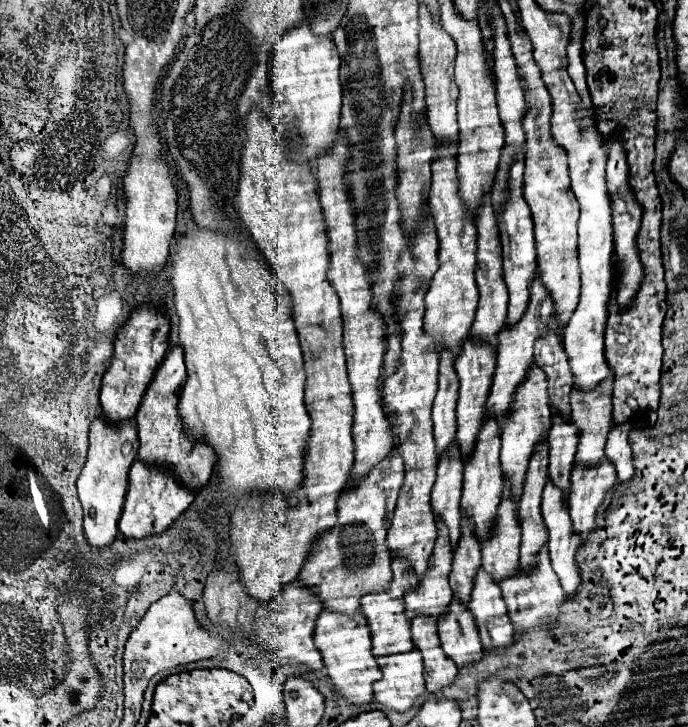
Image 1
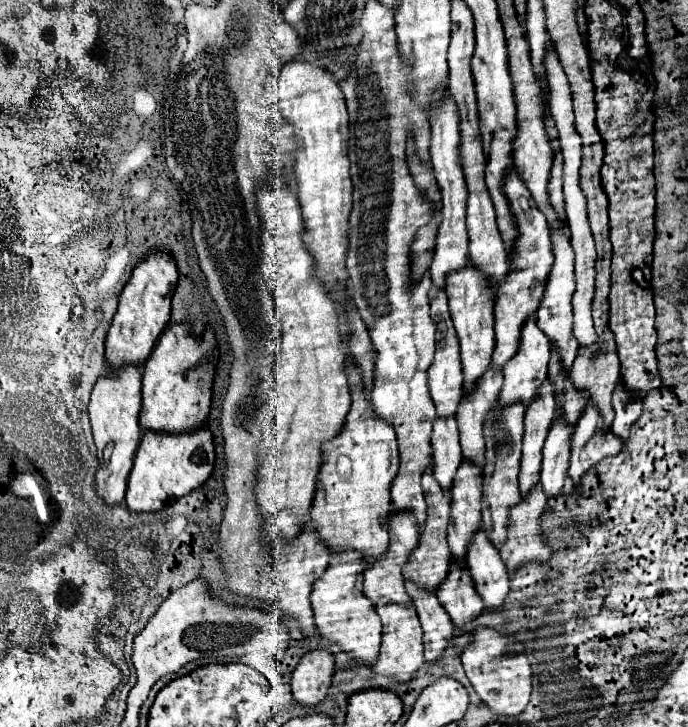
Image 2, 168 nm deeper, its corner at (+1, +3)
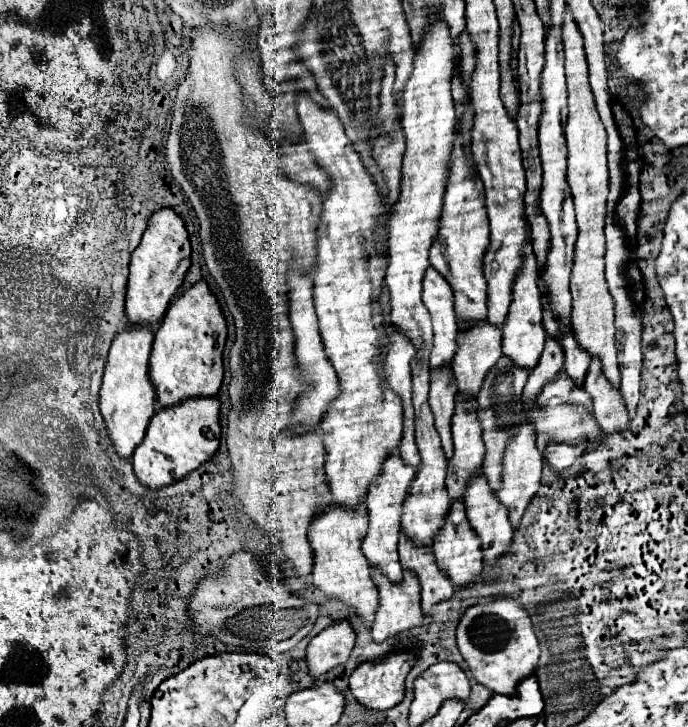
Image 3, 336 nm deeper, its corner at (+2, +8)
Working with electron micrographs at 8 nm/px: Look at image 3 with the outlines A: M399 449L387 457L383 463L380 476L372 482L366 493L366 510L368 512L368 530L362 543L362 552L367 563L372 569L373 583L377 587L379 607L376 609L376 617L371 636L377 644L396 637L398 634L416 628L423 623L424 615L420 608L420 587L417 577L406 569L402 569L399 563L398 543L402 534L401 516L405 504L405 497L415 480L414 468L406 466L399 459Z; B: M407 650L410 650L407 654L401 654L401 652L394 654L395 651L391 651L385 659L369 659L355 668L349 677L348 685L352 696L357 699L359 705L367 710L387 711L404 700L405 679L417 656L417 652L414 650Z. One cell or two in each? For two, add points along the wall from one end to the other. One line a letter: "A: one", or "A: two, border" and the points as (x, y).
A: two, border (372, 569), (379, 570), (392, 582), (398, 582), (402, 579), (403, 569)
B: one

